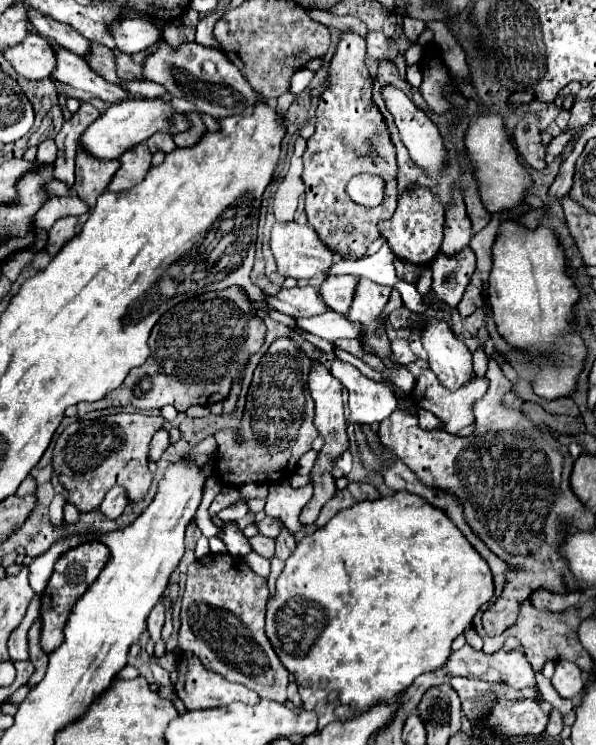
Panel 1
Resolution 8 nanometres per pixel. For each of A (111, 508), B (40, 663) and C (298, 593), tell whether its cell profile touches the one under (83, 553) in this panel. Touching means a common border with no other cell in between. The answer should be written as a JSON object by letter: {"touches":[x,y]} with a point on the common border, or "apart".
{"A":"apart","B":{"touches":[40,637]},"C":"apart"}

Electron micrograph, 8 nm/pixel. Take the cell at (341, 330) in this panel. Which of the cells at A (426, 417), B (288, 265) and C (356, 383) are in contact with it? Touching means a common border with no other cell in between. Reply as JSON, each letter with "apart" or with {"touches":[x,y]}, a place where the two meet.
{"A":"apart","B":"apart","C":"apart"}

